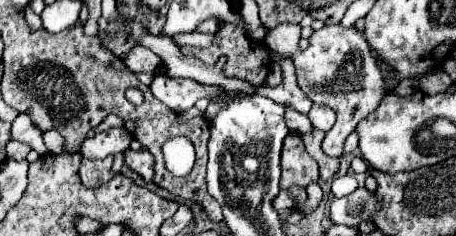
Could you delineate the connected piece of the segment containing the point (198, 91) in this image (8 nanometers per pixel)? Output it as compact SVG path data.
M157 74L149 90L175 112L189 110L199 98L217 97L224 92L219 86L199 84L191 78L171 78L165 74Z

